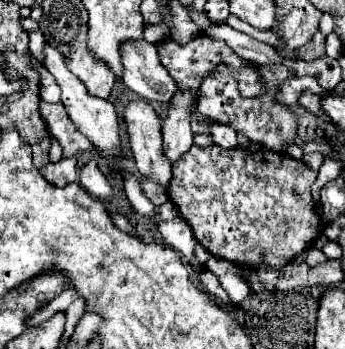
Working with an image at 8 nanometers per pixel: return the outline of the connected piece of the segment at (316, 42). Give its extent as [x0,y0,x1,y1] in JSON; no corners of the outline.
[295,33,325,59]

